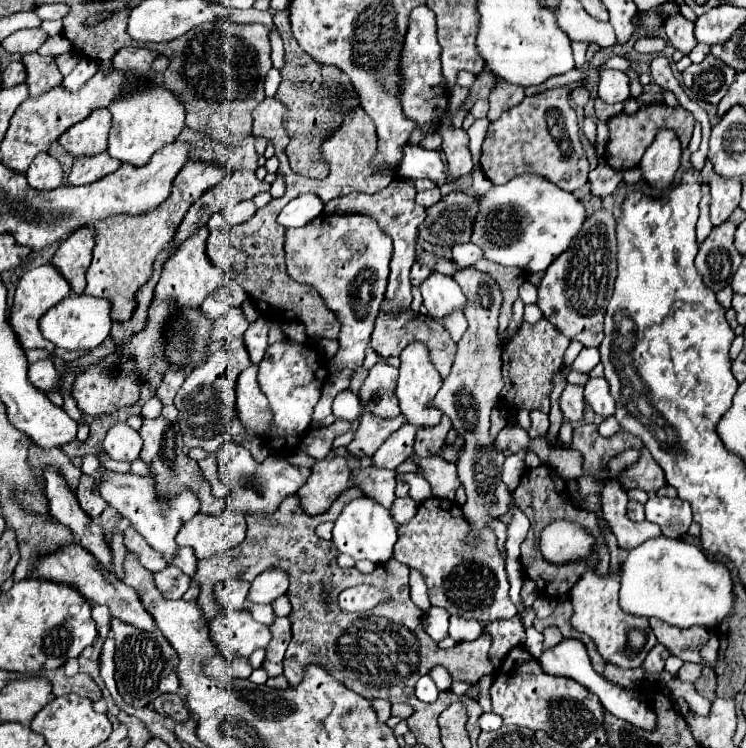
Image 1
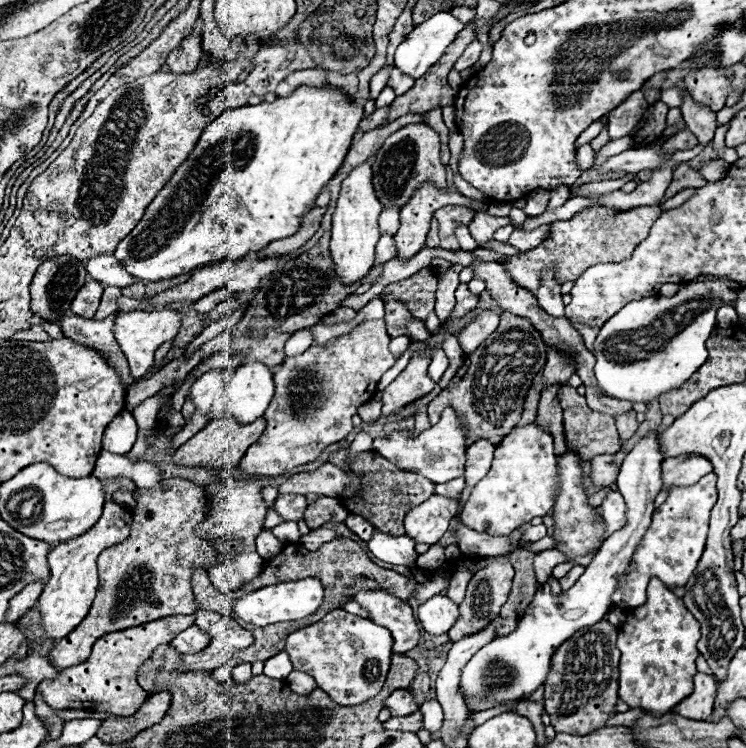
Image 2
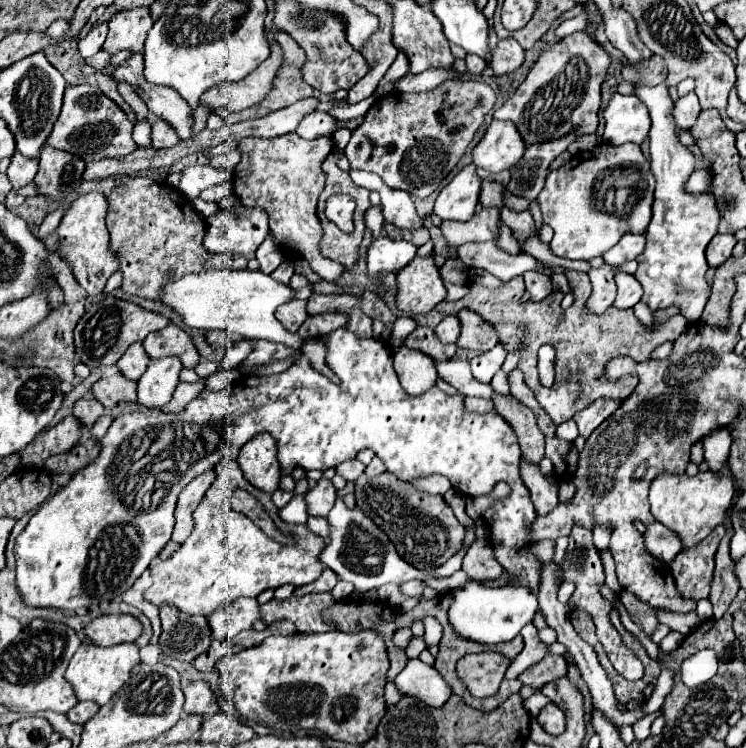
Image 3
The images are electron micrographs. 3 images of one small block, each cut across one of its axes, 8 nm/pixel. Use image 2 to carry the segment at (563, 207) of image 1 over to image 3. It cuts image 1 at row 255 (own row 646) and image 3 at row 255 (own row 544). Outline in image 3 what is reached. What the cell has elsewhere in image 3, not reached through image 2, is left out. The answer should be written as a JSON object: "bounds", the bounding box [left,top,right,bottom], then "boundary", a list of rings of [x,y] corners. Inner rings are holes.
{"bounds":[602,234,646,266],"boundary":[[[626,234],[614,248],[610,248],[608,252],[602,254],[604,262],[610,264],[610,266],[620,266],[628,260],[636,260],[638,254],[642,254],[646,246],[646,238],[644,234]]]}

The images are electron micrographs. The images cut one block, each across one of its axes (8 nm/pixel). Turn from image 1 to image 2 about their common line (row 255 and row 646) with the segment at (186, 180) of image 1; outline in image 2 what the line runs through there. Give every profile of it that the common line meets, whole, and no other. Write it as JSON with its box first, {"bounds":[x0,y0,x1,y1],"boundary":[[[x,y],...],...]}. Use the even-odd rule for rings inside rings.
{"bounds":[38,614,194,716],"boundary":[[[178,614],[146,622],[134,628],[110,632],[100,640],[96,640],[96,644],[92,646],[92,654],[88,656],[86,662],[62,670],[62,674],[54,680],[40,682],[38,690],[42,692],[44,700],[56,710],[74,708],[74,710],[108,712],[114,716],[130,716],[140,708],[140,704],[148,696],[148,692],[142,690],[140,684],[136,682],[140,666],[148,660],[148,656],[154,652],[156,646],[170,644],[174,636],[178,636],[178,632],[190,628],[192,624],[194,614]]]}

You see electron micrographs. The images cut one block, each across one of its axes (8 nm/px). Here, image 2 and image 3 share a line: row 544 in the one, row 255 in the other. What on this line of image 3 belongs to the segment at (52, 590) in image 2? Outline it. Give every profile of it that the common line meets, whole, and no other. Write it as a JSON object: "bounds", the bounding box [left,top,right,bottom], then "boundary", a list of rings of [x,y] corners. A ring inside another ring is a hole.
{"bounds":[56,192,118,296],"boundary":[[[98,192],[84,194],[68,208],[66,216],[62,218],[62,222],[56,230],[56,234],[58,234],[58,256],[72,266],[72,274],[74,274],[76,282],[90,296],[102,294],[106,280],[118,270],[118,262],[114,258],[114,254],[110,254],[110,250],[108,250],[110,234],[106,230],[106,210],[108,210],[106,196],[102,196]]]}

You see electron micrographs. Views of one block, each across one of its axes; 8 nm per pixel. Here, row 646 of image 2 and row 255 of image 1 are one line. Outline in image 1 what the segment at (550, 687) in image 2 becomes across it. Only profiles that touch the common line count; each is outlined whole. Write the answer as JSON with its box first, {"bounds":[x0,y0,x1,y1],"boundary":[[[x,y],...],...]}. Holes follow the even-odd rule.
{"bounds":[538,208,616,346],"boundary":[[[600,208],[594,214],[586,218],[582,224],[582,230],[578,232],[578,238],[570,242],[570,250],[562,252],[548,268],[546,274],[538,286],[538,308],[542,310],[544,318],[552,322],[552,326],[564,334],[568,340],[578,340],[584,346],[600,346],[604,338],[604,316],[606,306],[610,302],[610,294],[614,290],[614,278],[616,278],[616,222],[608,208]]]}

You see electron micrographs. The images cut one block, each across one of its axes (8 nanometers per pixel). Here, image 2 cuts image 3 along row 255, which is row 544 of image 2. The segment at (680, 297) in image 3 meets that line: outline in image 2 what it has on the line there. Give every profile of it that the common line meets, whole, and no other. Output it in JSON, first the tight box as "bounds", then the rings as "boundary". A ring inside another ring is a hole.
{"bounds":[612,474,716,608],"boundary":[[[706,474],[698,484],[686,488],[672,488],[666,502],[654,512],[652,524],[642,540],[642,546],[636,550],[630,572],[622,576],[618,590],[612,596],[614,608],[638,608],[646,602],[646,588],[650,578],[662,580],[666,586],[686,586],[694,568],[704,552],[710,510],[716,504],[716,474]],[[680,504],[682,508],[672,508]]]}

